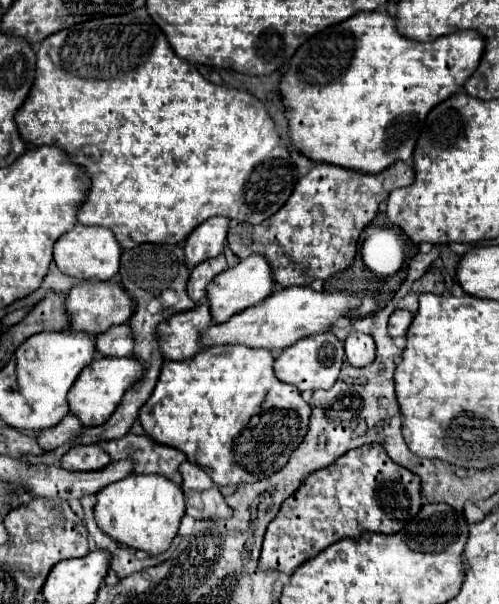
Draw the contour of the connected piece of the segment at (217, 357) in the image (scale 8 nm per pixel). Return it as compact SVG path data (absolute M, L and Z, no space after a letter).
M218 345L200 351L190 361L166 361L152 395L140 409L146 435L184 451L188 461L202 467L218 487L254 483L280 471L304 441L310 415L312 407L302 399L300 391L276 377L272 351L246 345Z

